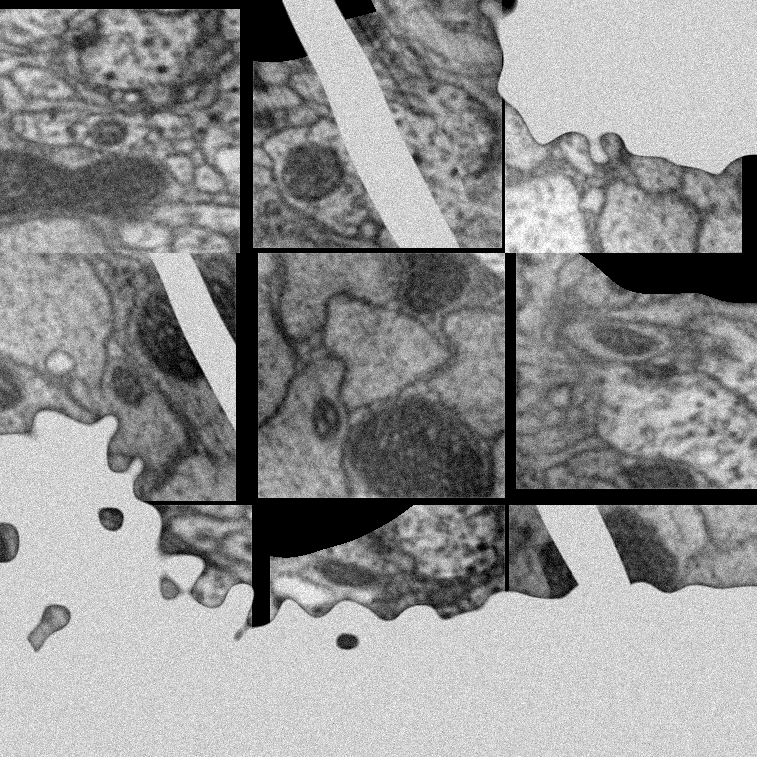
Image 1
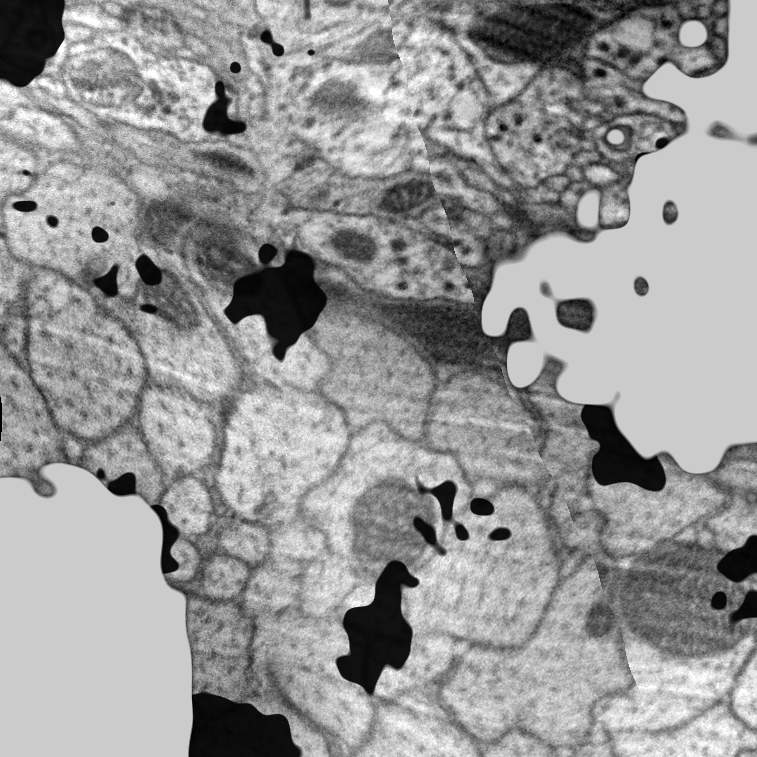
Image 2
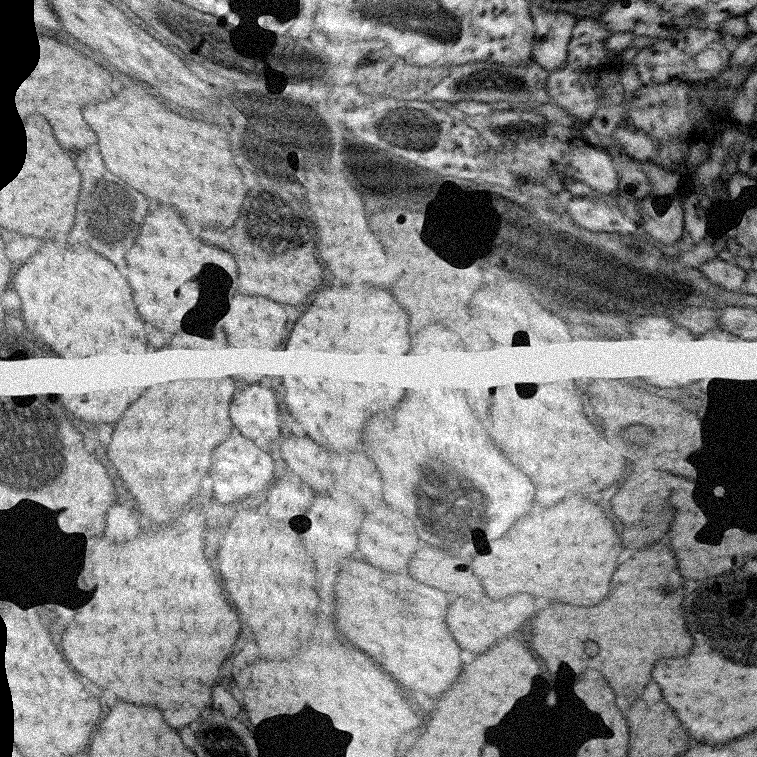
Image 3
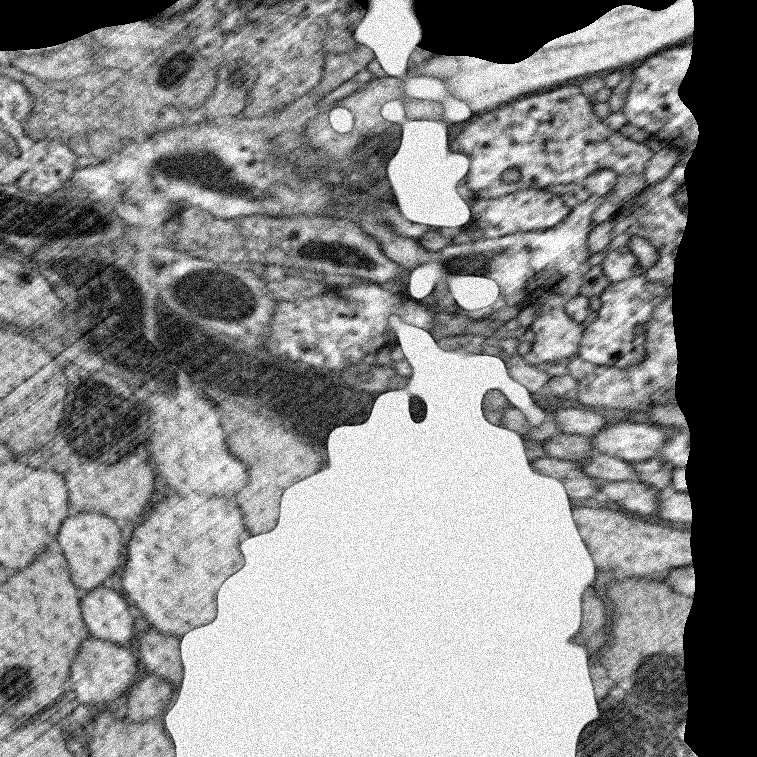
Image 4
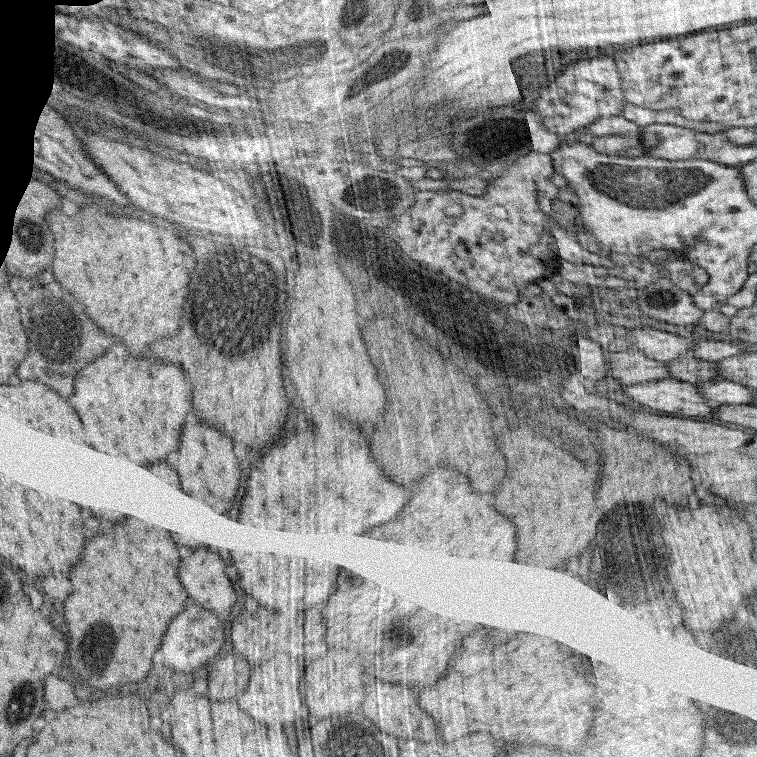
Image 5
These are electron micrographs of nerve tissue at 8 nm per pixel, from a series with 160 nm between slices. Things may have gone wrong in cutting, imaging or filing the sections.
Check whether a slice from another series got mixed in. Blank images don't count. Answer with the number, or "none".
none

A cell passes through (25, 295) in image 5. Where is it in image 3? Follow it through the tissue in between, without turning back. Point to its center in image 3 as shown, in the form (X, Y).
(109, 200)

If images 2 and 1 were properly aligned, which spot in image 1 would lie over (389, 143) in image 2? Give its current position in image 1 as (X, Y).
(659, 436)

